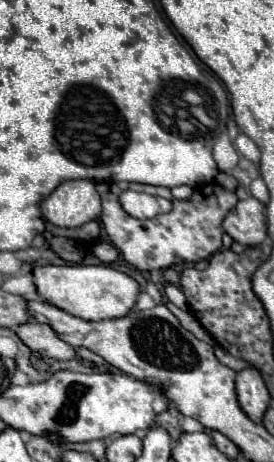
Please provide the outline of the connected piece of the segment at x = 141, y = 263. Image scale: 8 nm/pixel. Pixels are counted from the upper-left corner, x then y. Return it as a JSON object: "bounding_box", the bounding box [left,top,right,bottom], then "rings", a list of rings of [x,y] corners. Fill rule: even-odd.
{"bounding_box":[97,182,237,272],"rings":[[[101,182],[97,184],[97,190],[103,200],[101,224],[107,236],[121,250],[129,264],[145,272],[169,268],[177,262],[199,262],[211,258],[217,250],[221,250],[221,222],[237,204],[235,192],[215,184],[215,190],[209,186],[205,192],[195,192],[189,200],[173,200],[173,210],[169,214],[159,214],[153,220],[137,220],[121,208],[117,200],[117,188],[113,188],[113,184]]]}

